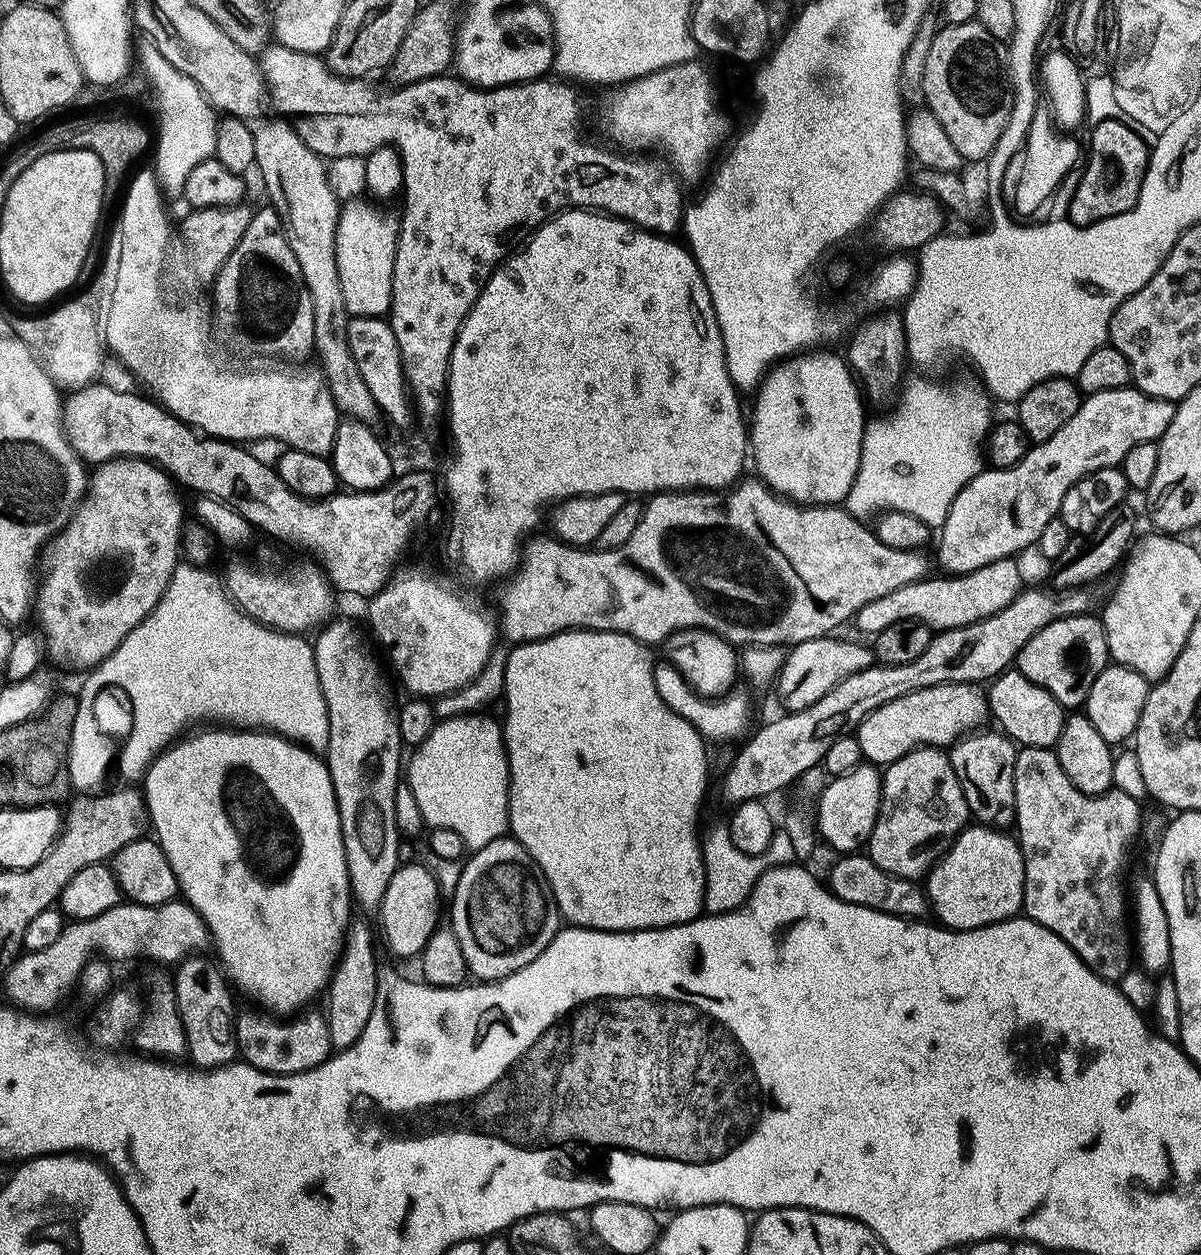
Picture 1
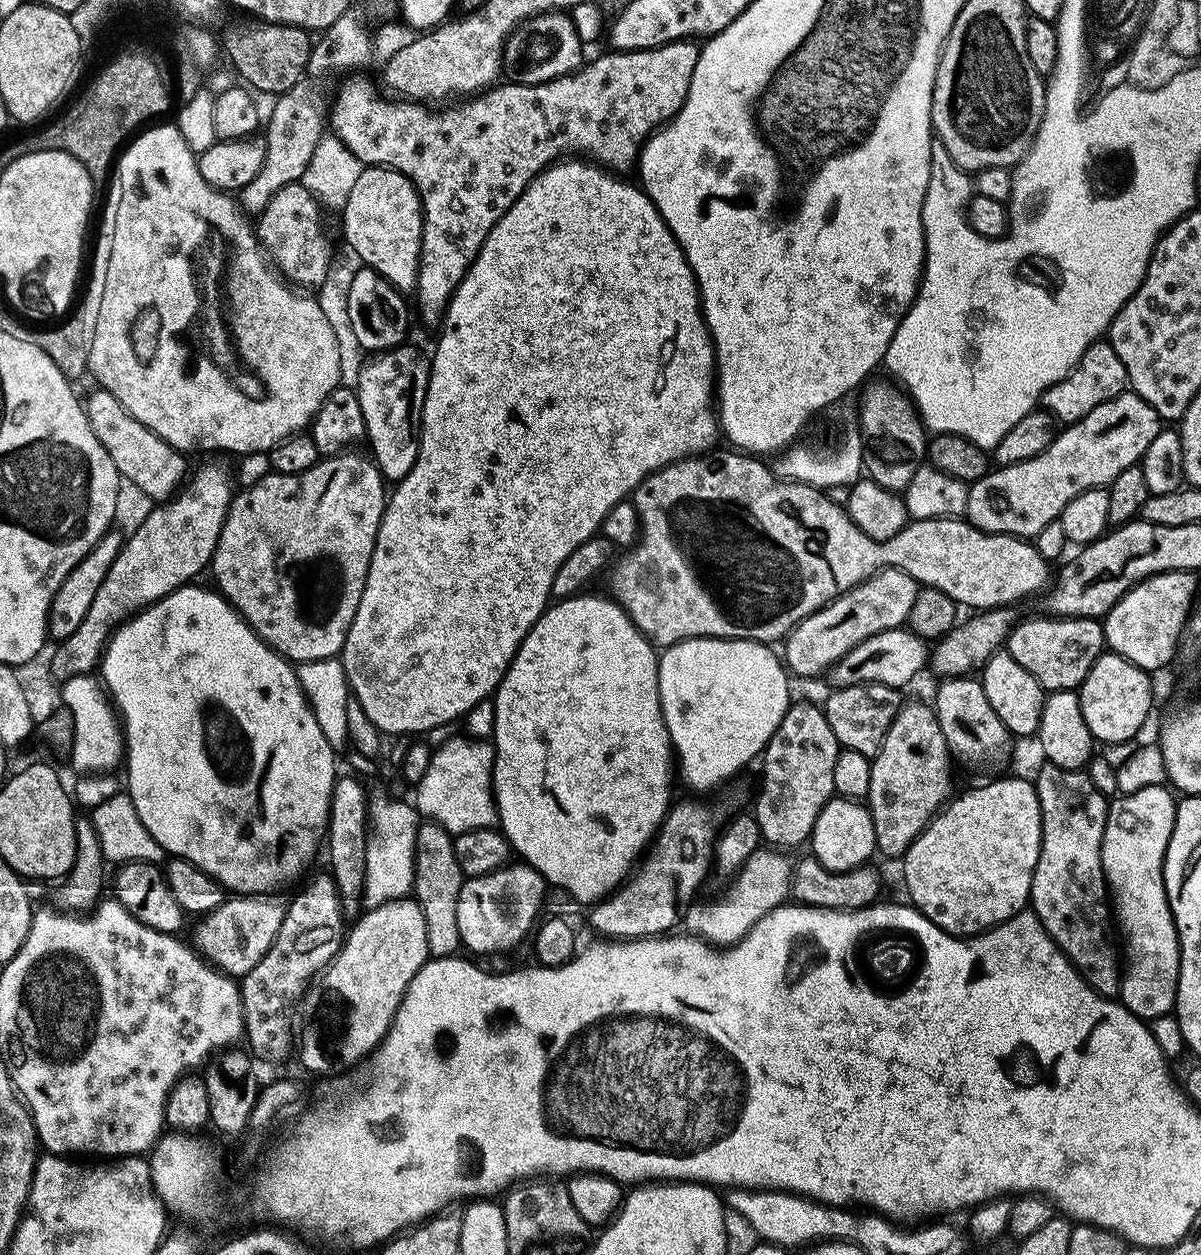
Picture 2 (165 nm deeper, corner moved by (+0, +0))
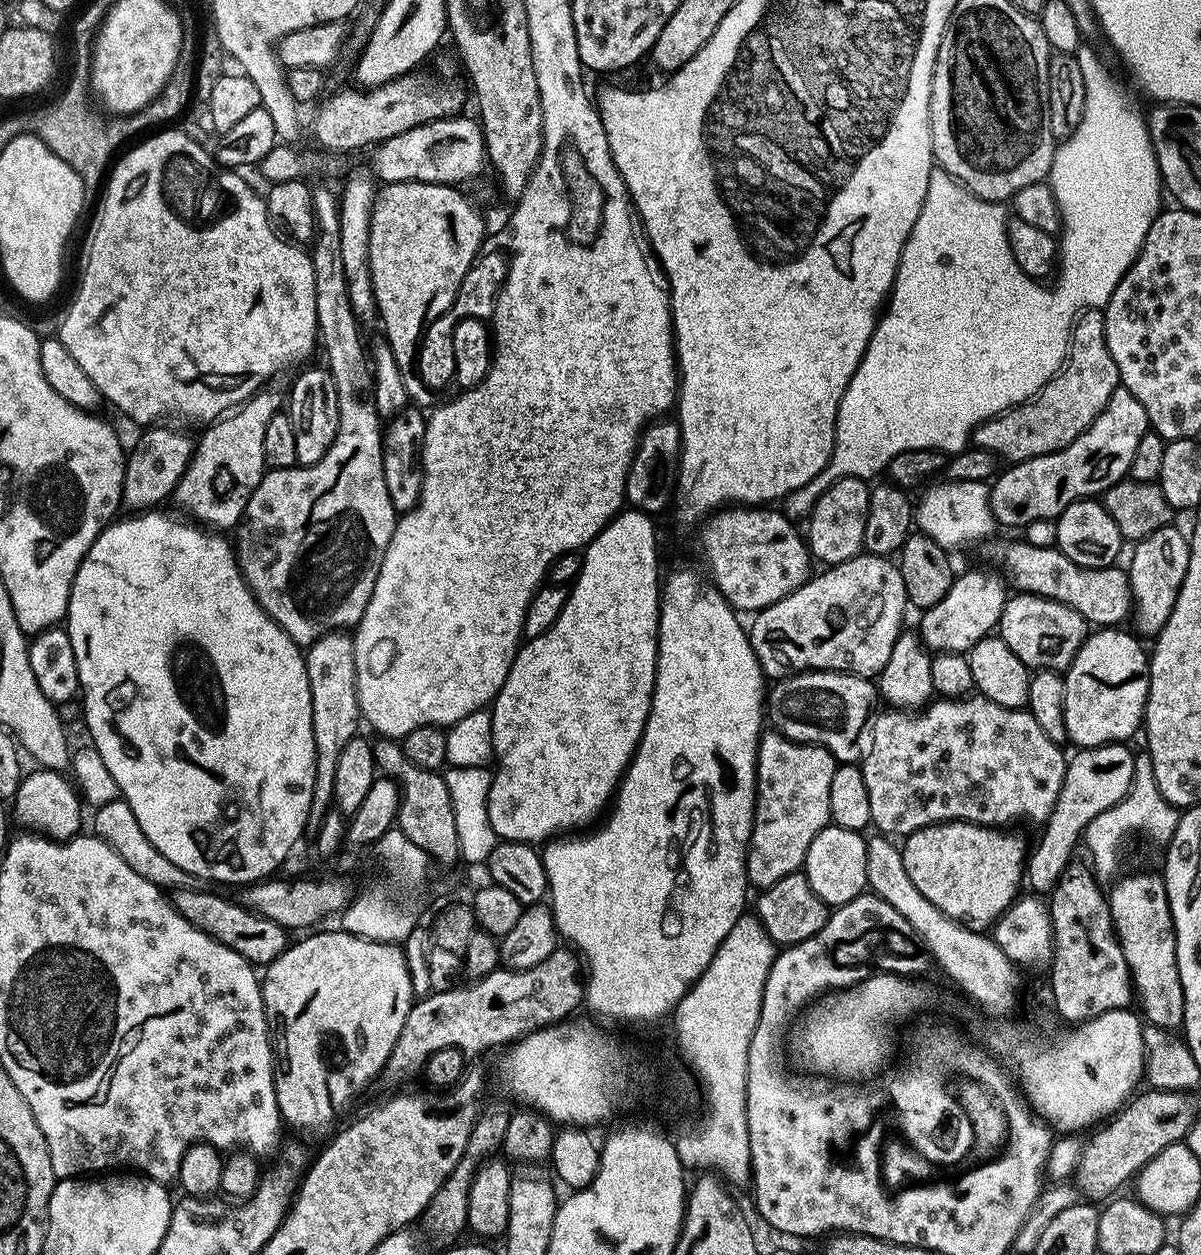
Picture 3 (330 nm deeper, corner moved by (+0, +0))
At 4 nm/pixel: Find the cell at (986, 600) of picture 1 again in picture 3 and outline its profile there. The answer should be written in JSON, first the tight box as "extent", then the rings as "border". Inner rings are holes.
{"extent":[750,554,909,678],"border":[[[861,554],[841,564],[833,564],[825,567],[823,571],[824,573],[822,573],[821,576],[816,574],[809,578],[798,590],[794,590],[794,594],[790,594],[770,606],[761,608],[759,612],[751,617],[752,628],[750,624],[750,639],[752,649],[758,658],[760,668],[764,671],[765,677],[779,677],[781,673],[785,671],[785,669],[783,670],[784,664],[789,664],[789,666],[792,667],[789,669],[791,669],[793,673],[806,672],[809,670],[818,672],[851,672],[853,676],[876,678],[879,677],[880,671],[886,666],[886,662],[890,662],[890,654],[894,650],[894,642],[898,639],[902,629],[905,627],[904,608],[907,609],[909,607],[908,595],[906,594],[906,582],[902,582],[899,563],[897,563],[895,559],[889,558],[887,555]]]}

